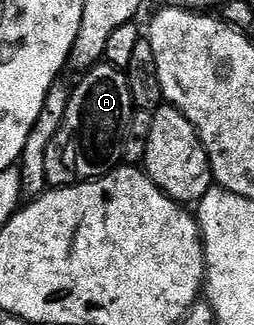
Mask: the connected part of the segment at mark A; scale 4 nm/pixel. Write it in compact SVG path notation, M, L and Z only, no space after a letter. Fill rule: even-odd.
M101 63L85 72L71 90L68 98L68 110L62 119L62 127L58 135L50 143L46 151L46 175L48 184L52 187L78 185L81 181L94 181L105 177L117 168L122 161L122 147L128 136L128 127L134 112L127 72L115 69L110 64Z

